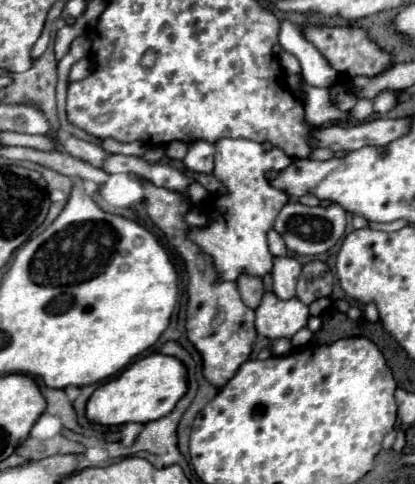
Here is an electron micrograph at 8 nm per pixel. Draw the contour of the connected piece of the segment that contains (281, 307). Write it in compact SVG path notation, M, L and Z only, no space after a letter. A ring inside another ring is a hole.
M266 292L256 308L256 332L270 340L292 338L308 322L308 306L296 298L280 300L274 292Z

